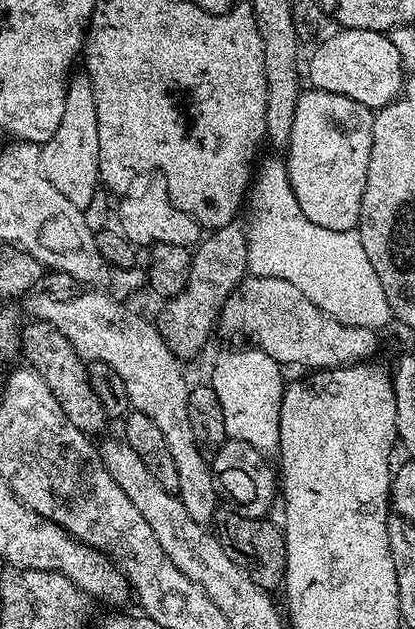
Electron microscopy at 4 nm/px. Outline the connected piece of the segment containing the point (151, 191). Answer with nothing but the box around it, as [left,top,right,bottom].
[118,176,200,248]

